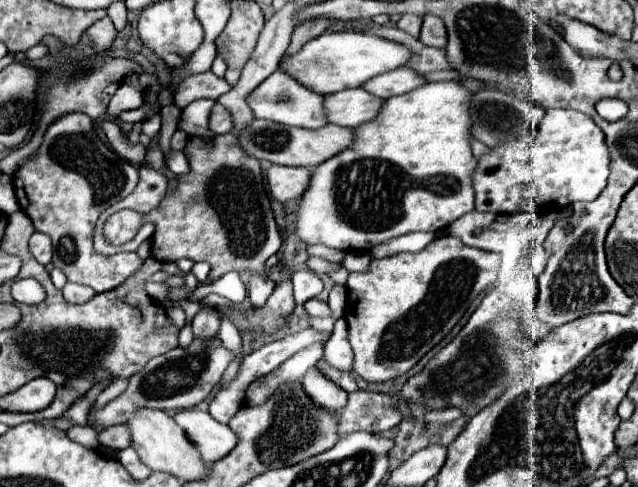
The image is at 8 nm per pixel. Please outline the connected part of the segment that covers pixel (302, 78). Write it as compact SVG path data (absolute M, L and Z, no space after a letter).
M340 31L322 33L320 37L308 41L296 55L286 57L282 69L290 73L296 81L300 81L304 87L314 89L322 95L330 95L348 87L362 87L368 79L380 73L404 67L410 61L410 55L410 49L402 43L356 31Z

